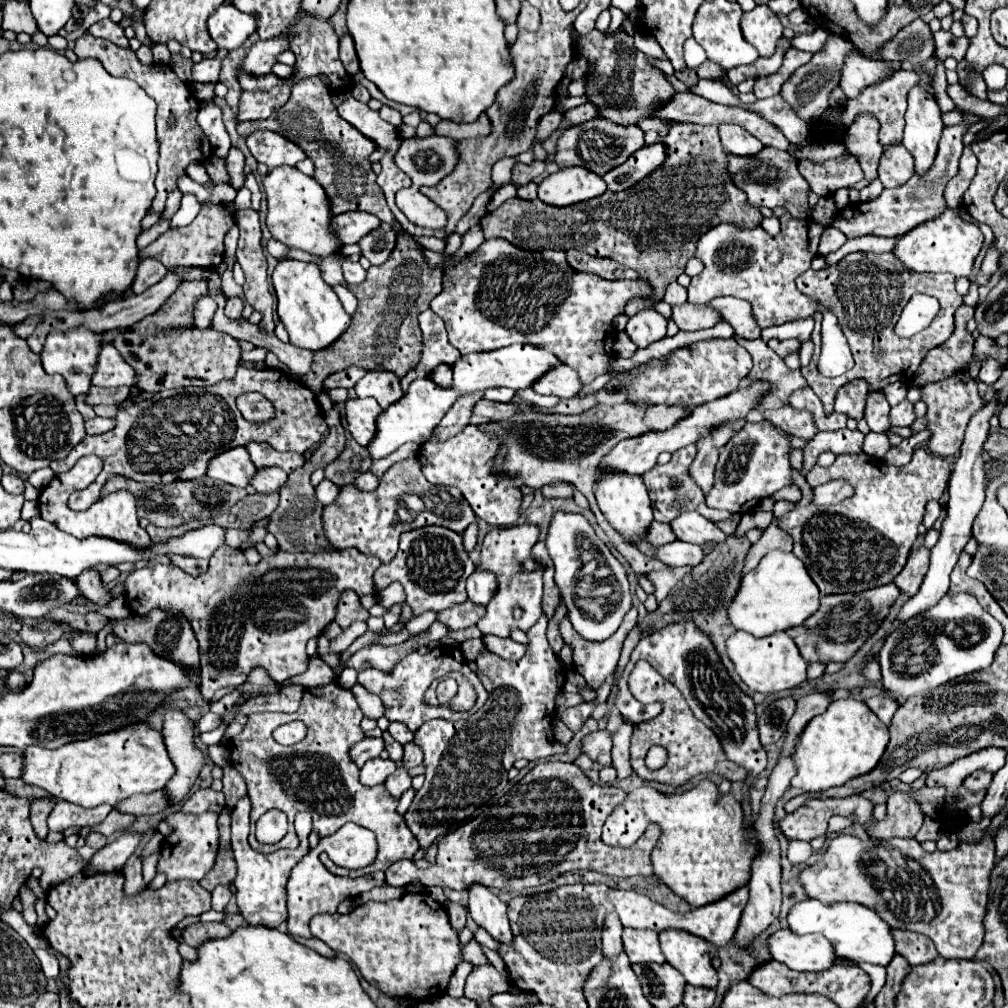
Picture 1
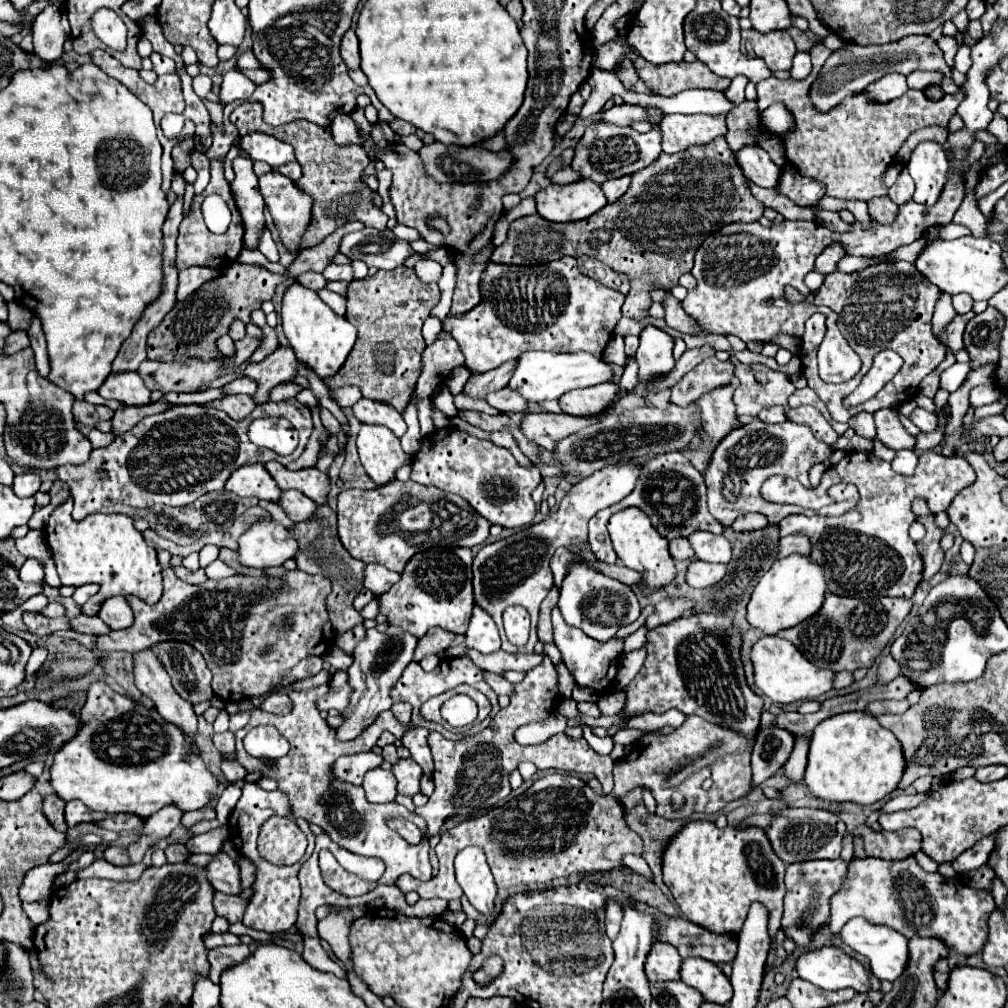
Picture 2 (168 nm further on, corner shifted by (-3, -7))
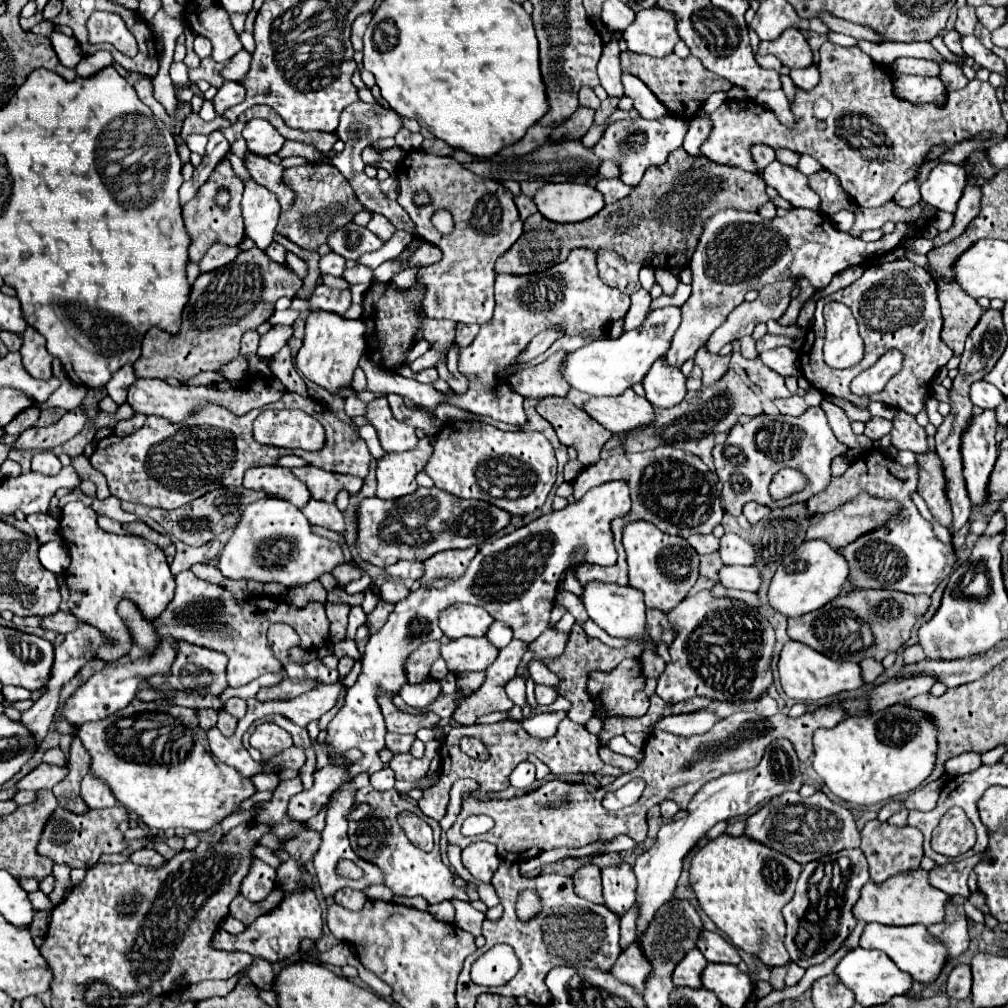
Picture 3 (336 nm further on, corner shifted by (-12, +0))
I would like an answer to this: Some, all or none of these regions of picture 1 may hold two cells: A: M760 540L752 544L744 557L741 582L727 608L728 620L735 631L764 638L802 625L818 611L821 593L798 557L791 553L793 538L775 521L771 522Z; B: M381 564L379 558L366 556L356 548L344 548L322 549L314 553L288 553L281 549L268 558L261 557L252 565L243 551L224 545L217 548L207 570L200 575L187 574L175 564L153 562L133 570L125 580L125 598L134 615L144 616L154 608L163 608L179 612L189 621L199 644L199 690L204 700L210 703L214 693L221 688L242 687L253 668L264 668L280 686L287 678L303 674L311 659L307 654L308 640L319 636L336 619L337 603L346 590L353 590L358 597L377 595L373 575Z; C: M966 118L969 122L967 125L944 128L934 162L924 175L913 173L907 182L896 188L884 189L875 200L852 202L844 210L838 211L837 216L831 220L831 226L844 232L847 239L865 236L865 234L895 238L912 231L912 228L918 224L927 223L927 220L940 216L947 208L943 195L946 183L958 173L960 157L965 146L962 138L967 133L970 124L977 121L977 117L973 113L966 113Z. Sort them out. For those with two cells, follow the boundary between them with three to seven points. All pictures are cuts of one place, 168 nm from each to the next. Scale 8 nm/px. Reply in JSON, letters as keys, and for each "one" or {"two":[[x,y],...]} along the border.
{"A":{"two":[[790,553],[779,549],[771,550],[750,571],[741,577]]},"B":"one","C":"one"}

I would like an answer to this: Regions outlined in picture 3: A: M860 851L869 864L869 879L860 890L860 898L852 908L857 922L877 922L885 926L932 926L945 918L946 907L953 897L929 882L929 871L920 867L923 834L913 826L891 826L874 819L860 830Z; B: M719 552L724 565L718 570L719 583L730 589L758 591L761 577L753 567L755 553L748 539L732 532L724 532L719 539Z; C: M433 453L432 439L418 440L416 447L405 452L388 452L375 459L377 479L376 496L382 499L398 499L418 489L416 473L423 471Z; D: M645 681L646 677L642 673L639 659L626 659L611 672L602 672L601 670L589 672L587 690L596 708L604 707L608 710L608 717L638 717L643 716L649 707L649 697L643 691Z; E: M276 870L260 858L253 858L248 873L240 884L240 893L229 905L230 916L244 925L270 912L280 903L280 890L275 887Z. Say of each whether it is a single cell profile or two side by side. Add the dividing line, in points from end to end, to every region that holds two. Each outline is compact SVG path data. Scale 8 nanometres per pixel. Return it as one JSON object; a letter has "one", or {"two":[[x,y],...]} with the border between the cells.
{"A":{"two":[[919,867],[898,871],[879,883],[871,878],[869,879]]},"B":{"two":[[724,565],[726,563],[752,565]]},"C":"one","D":"one","E":{"two":[[274,886],[259,900],[248,899],[240,893]]}}

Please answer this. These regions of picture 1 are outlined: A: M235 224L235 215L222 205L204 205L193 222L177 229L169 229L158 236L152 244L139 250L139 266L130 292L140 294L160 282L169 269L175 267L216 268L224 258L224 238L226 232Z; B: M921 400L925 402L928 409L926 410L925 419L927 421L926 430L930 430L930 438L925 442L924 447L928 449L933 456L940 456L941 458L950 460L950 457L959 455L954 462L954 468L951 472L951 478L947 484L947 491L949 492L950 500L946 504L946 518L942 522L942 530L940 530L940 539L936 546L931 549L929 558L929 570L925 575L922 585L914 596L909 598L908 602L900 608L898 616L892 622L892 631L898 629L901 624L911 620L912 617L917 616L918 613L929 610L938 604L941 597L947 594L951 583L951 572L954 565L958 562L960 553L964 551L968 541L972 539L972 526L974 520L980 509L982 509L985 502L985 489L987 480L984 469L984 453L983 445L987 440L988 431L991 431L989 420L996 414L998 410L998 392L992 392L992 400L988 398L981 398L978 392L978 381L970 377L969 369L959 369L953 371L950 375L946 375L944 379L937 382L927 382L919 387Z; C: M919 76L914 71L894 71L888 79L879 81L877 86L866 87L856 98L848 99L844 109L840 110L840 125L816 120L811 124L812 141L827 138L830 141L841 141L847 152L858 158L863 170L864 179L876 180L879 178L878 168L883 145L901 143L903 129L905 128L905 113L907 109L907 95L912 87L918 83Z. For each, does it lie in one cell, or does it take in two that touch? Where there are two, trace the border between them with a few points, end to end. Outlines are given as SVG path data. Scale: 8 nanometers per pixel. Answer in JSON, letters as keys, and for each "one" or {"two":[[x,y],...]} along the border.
{"A":{"two":[[139,263],[146,258],[152,258],[169,268]]},"B":{"two":[[986,398],[982,406],[967,422],[959,454]]},"C":{"two":[[842,139],[855,117],[861,113],[868,113],[879,123],[878,140],[883,144]]}}

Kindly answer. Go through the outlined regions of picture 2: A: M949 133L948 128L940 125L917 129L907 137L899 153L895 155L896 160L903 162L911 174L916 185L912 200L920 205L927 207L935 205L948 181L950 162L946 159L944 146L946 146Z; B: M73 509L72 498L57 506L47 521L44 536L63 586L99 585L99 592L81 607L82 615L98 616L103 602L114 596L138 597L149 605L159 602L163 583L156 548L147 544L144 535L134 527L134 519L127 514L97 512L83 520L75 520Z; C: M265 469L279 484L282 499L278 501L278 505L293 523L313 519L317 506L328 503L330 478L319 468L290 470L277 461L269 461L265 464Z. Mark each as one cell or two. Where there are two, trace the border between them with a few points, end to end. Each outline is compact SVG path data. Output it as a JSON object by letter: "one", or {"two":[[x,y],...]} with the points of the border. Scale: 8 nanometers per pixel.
{"A":{"two":[[943,146],[935,141],[924,140],[911,151],[905,164]]},"B":"one","C":{"two":[[282,490],[289,488],[300,490],[317,505]]}}

